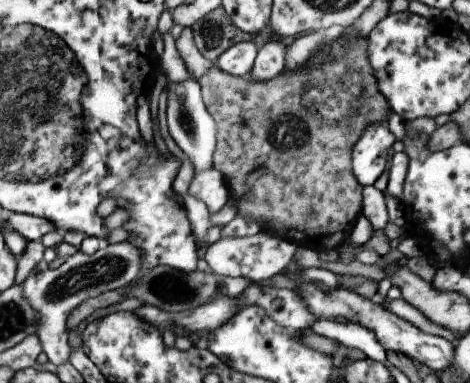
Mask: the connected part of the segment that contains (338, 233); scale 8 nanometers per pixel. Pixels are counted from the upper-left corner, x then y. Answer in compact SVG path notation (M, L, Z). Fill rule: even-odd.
M330 27L327 30L321 28L321 30L308 33L309 60L301 68L297 68L295 72L283 72L283 74L275 75L271 80L255 82L255 80L250 79L249 75L243 77L231 76L230 74L225 74L220 68L213 66L203 74L203 78L199 78L198 84L205 108L211 115L211 118L213 118L217 128L217 138L212 158L213 169L218 170L222 174L223 181L226 183L230 193L229 197L235 200L235 206L237 206L236 216L249 216L249 218L259 222L259 226L262 227L264 232L277 233L283 238L285 238L285 232L287 234L291 232L291 240L295 240L295 234L297 234L297 238L301 238L301 240L297 240L297 245L305 244L305 238L307 238L309 228L311 228L311 238L313 238L315 248L319 248L319 246L321 248L337 248L350 235L352 226L358 217L357 214L360 214L360 204L362 201L362 186L353 176L348 152L367 126L375 122L386 123L390 109L383 95L377 90L373 70L371 70L367 62L366 38L355 36L353 40L345 42L345 38L342 37L343 28ZM334 35L340 37L335 42L329 42L329 38L333 38ZM257 170L259 172L263 170L263 176L245 176L245 174L251 174L251 172L257 172Z

